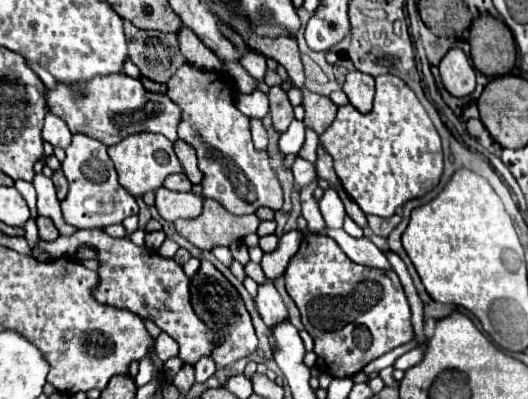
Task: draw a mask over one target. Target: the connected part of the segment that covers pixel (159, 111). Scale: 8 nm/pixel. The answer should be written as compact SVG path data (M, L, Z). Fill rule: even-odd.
M108 74L102 78L92 78L86 86L66 86L66 82L56 82L54 90L46 90L48 110L62 118L72 134L86 134L100 140L106 146L118 144L122 138L138 132L158 132L170 142L178 140L176 128L180 122L180 106L174 104L166 94L148 92L140 80L128 74Z

